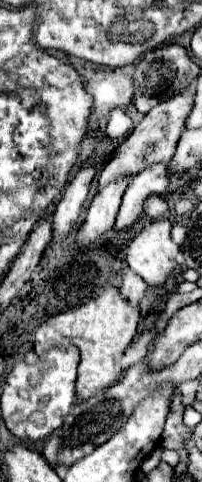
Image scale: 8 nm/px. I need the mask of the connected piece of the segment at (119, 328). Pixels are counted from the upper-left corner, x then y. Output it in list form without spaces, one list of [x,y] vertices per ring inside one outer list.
[[[106,286],[104,292],[88,304],[72,308],[68,312],[48,318],[38,330],[34,340],[34,352],[40,356],[52,346],[76,346],[80,352],[78,380],[76,380],[76,400],[86,402],[98,390],[112,386],[122,376],[120,358],[130,346],[138,326],[138,308],[132,308],[114,286]]]

